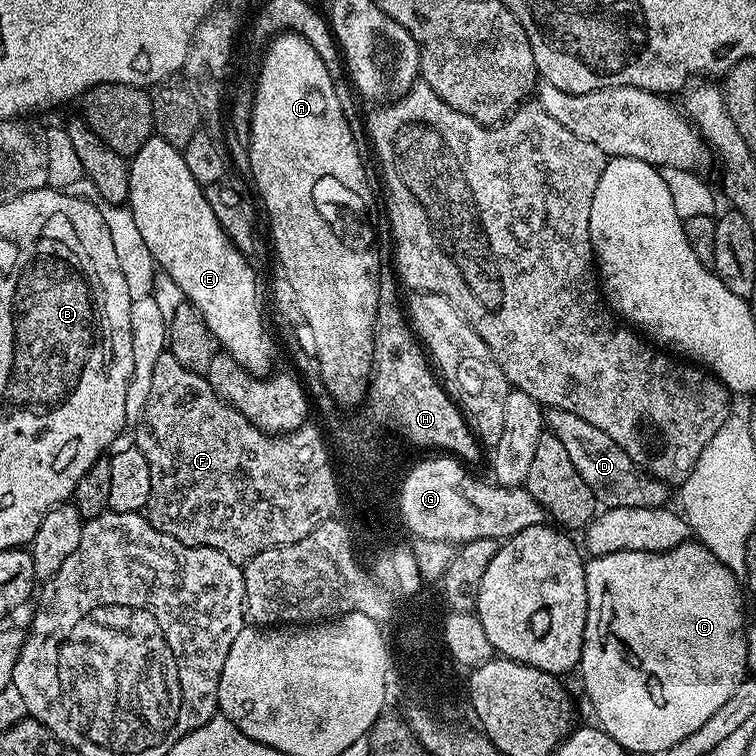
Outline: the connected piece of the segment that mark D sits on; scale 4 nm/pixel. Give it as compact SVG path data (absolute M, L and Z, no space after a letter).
M549 408L546 412L546 428L551 435L562 442L570 462L574 462L574 470L582 474L582 482L590 486L597 505L604 508L617 508L618 506L646 506L647 508L663 508L669 503L669 485L662 480L656 480L651 474L637 466L610 438L610 434L598 430L586 418L578 418L578 414L570 414L561 408Z

